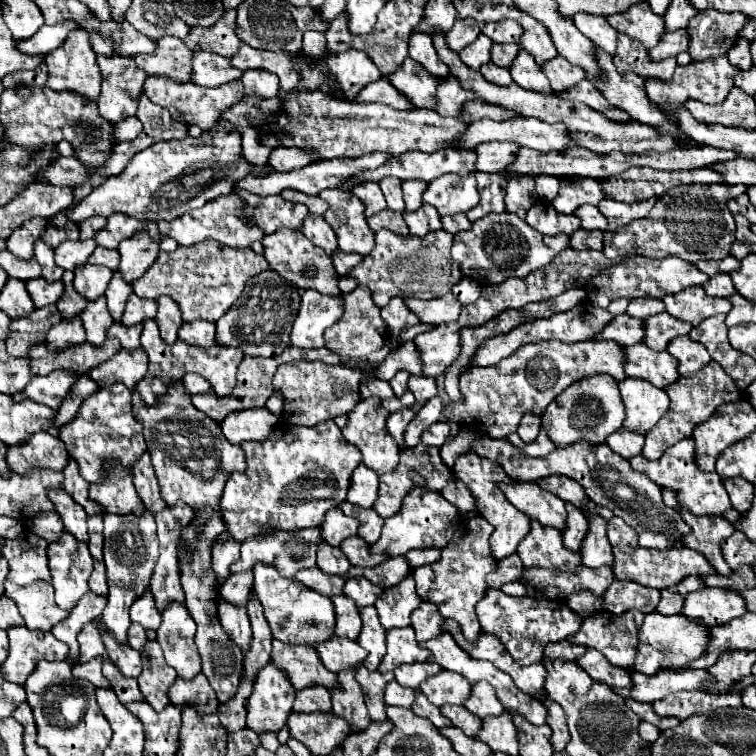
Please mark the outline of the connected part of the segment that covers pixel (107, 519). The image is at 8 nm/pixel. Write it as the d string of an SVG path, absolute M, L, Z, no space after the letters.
M146 512L146 516L104 516L104 562L108 570L108 606L102 612L102 624L108 634L118 644L128 644L128 628L130 618L128 610L136 598L140 598L148 586L158 560L158 538L154 516Z

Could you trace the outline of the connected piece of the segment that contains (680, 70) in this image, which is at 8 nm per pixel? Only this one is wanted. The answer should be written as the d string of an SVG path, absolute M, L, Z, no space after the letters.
M726 56L710 58L704 62L690 62L688 66L678 66L672 82L646 80L646 94L658 106L684 106L688 100L698 100L704 104L720 104L730 88L734 86L734 76L740 72L738 66L732 66Z

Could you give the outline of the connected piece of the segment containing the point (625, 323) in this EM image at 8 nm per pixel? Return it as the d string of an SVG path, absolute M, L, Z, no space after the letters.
M622 314L622 316L616 316L610 324L606 324L606 328L602 332L598 332L596 340L612 340L612 338L626 338L624 340L618 340L618 344L626 344L626 346L632 346L632 344L640 344L644 340L644 334L646 334L646 328L644 328L644 320L640 318L632 318L628 314Z

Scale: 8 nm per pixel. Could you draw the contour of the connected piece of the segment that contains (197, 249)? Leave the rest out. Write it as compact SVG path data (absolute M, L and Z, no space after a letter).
M204 240L186 248L178 246L174 252L160 252L156 262L144 272L142 278L132 284L132 288L140 298L156 300L158 296L170 296L180 306L184 322L216 322L240 296L242 284L250 276L262 272L262 268L268 268L268 262L252 248L236 250L216 244L216 240Z

